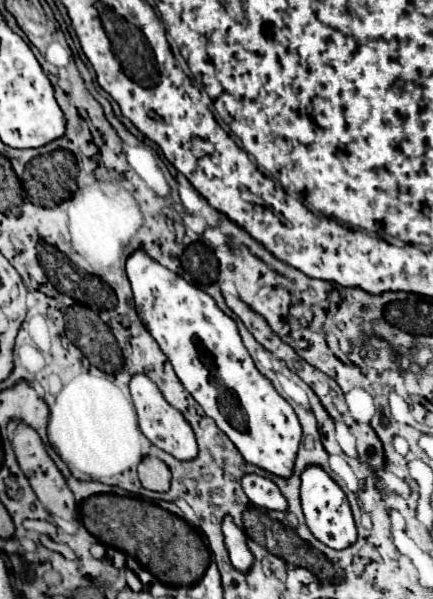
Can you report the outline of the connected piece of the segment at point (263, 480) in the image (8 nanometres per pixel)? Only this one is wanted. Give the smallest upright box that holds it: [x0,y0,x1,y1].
[242,473,288,511]

